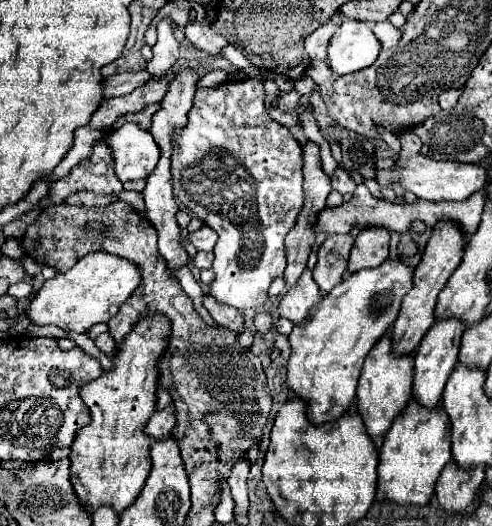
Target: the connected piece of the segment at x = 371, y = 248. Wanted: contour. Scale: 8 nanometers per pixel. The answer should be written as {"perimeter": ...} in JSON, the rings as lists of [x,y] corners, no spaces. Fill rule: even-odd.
{"perimeter":[[[377,227],[361,229],[351,249],[351,261],[347,271],[355,273],[367,267],[379,267],[381,261],[385,261],[387,257],[389,257],[389,231]]]}

